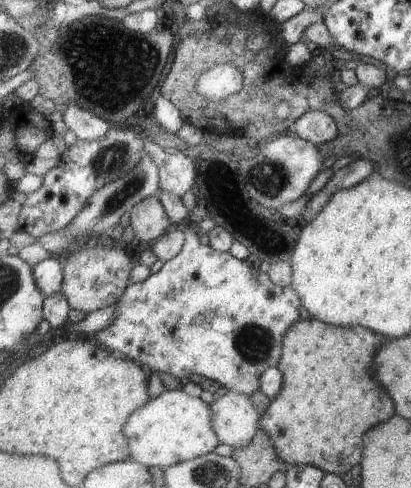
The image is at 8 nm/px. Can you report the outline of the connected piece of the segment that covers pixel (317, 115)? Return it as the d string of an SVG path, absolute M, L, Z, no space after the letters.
M310 111L301 115L292 126L293 132L303 140L325 144L339 136L337 120L326 111Z

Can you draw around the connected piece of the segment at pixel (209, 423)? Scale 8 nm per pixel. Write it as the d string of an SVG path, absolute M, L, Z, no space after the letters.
M183 390L165 391L137 409L123 432L130 442L131 458L148 467L164 467L212 453L221 443L214 429L211 404Z

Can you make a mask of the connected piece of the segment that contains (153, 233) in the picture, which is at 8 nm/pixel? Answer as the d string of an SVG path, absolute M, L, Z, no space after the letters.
M153 195L139 201L130 213L136 237L150 245L160 239L172 223L161 199Z

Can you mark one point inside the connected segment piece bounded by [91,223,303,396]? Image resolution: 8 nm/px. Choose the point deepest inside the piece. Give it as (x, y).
(206, 312)

